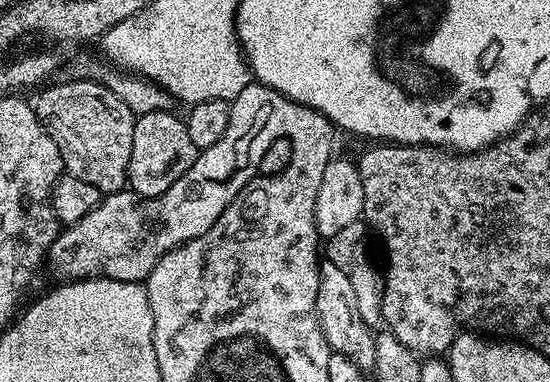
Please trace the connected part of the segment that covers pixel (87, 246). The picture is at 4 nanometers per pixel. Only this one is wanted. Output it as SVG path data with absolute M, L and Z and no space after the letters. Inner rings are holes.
M250 82L231 101L229 109L231 119L227 121L227 130L223 138L219 138L215 146L200 149L191 167L162 196L138 196L132 190L110 192L95 210L91 210L91 214L79 218L79 222L62 227L57 233L55 242L49 247L47 257L48 267L53 267L54 274L61 276L57 278L68 282L106 276L119 282L135 282L136 284L148 280L151 270L155 270L163 254L175 250L180 244L186 244L199 238L199 234L207 234L207 230L215 226L219 214L223 214L223 210L227 210L229 203L248 186L254 176L258 175L259 158L263 158L267 146L271 146L275 138L285 136L297 146L302 143L301 136L309 136L312 132L321 136L325 144L331 143L335 135L333 123L326 116L271 90L265 84Z

